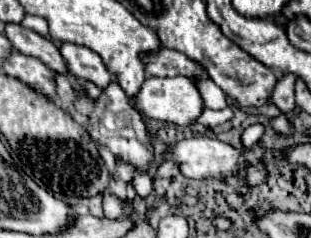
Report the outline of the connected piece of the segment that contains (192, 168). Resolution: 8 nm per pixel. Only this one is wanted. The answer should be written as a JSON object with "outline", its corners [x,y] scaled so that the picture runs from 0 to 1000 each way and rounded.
{"outline":[[[621,576],[621,584],[588,584],[582,601],[563,601],[543,618],[543,660],[576,693],[582,727],[608,752],[781,752],[801,786],[826,786],[859,761],[865,718],[846,685],[846,618],[820,601],[814,618],[775,618],[756,626],[691,576]]]}

